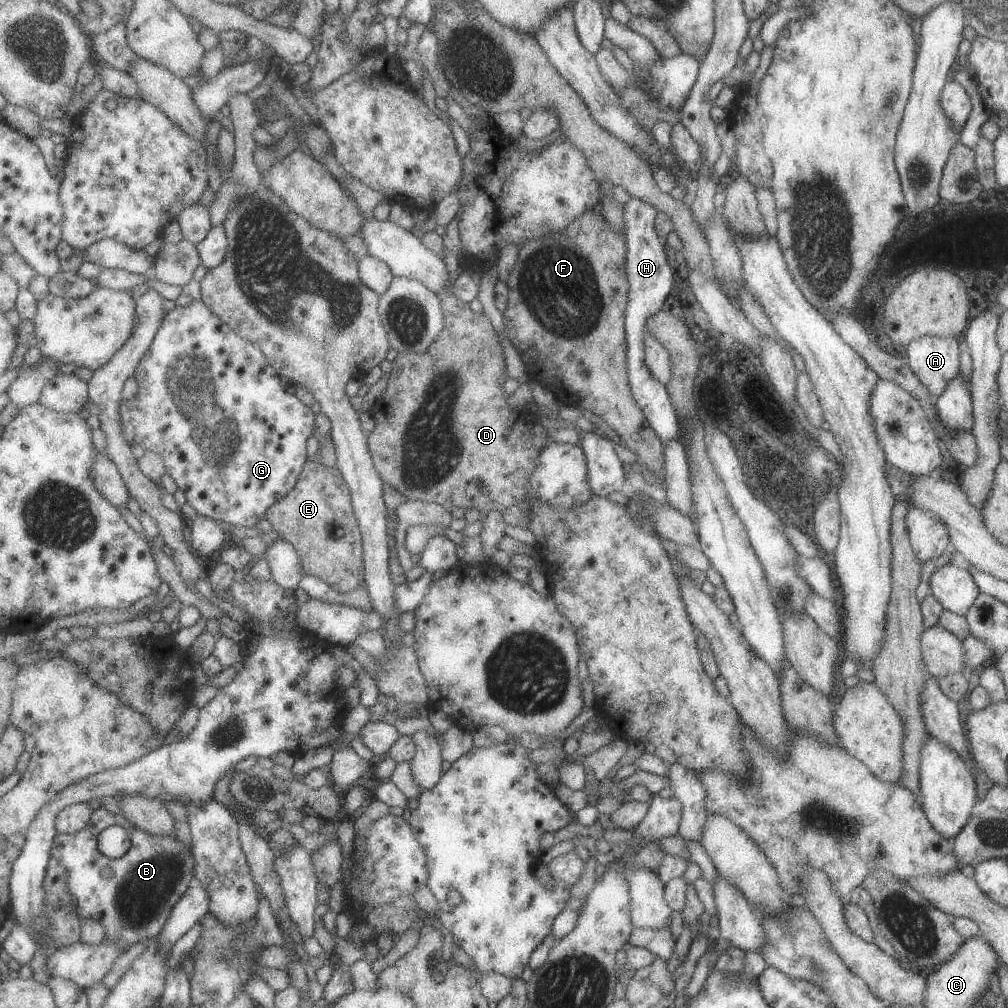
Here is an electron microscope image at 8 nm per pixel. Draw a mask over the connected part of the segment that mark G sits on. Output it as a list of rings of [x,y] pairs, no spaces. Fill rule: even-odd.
[[[195,299],[187,306],[177,305],[165,315],[153,344],[135,371],[135,379],[138,384],[136,395],[129,400],[123,399],[120,406],[124,437],[131,446],[141,445],[147,451],[161,454],[166,462],[168,474],[175,480],[179,490],[185,493],[188,504],[198,515],[211,517],[216,521],[223,520],[234,526],[251,528],[259,521],[265,520],[267,511],[276,502],[285,498],[298,484],[302,470],[309,461],[307,440],[311,438],[315,427],[317,428],[317,415],[311,405],[301,402],[297,396],[286,389],[282,376],[274,366],[271,366],[261,347],[237,334],[202,299]]]

